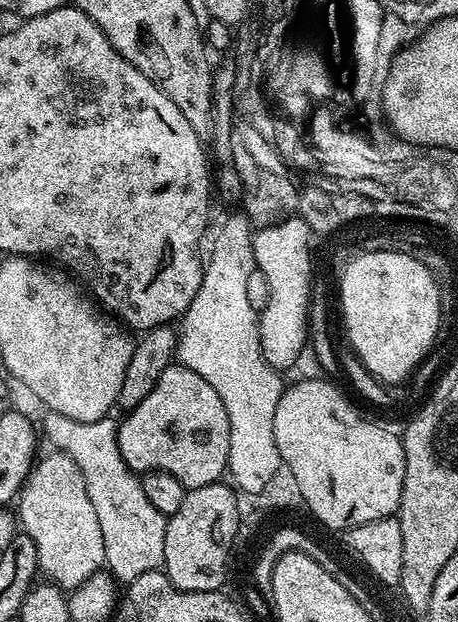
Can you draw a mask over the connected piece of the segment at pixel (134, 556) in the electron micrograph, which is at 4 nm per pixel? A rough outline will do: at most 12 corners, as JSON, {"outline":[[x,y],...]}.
{"outline":[[47,411],[76,461],[109,573],[163,567],[167,515],[119,452],[117,421]]}

